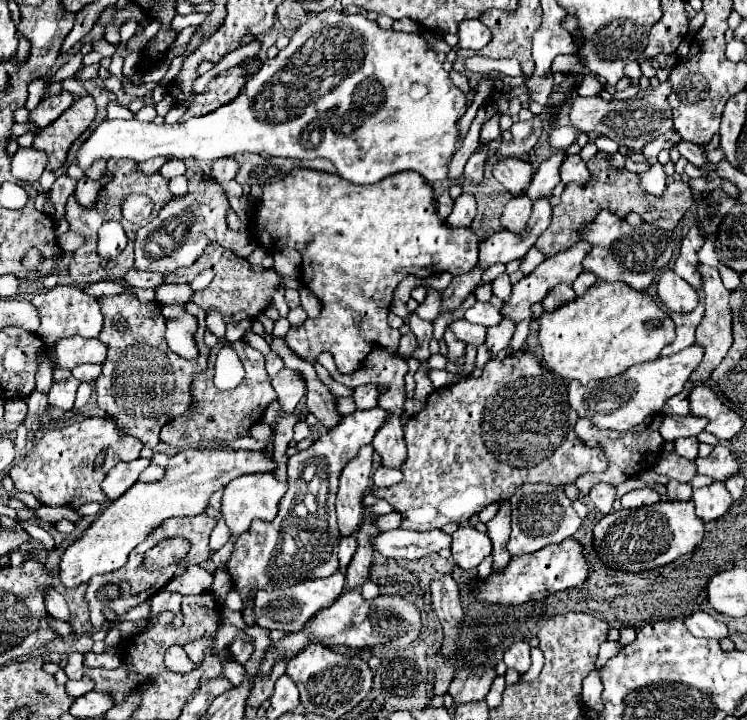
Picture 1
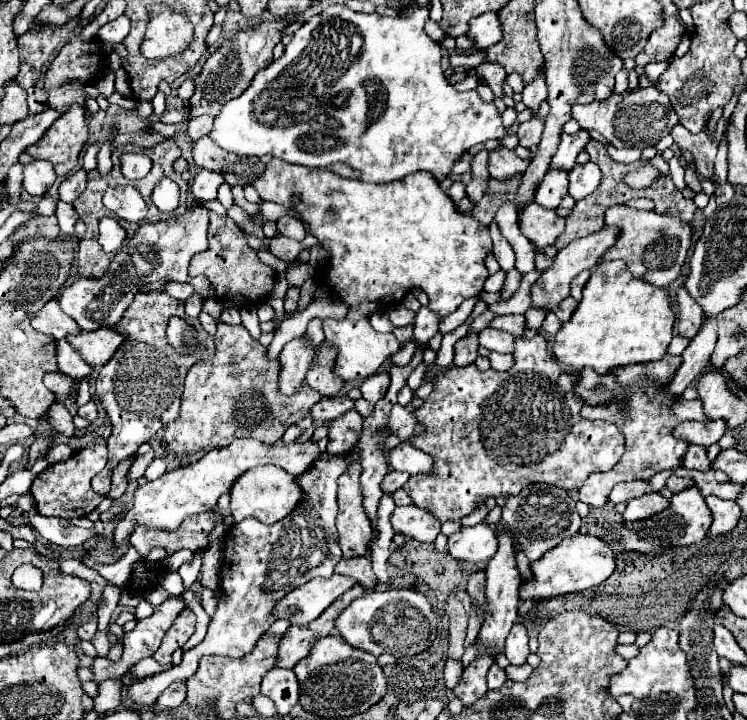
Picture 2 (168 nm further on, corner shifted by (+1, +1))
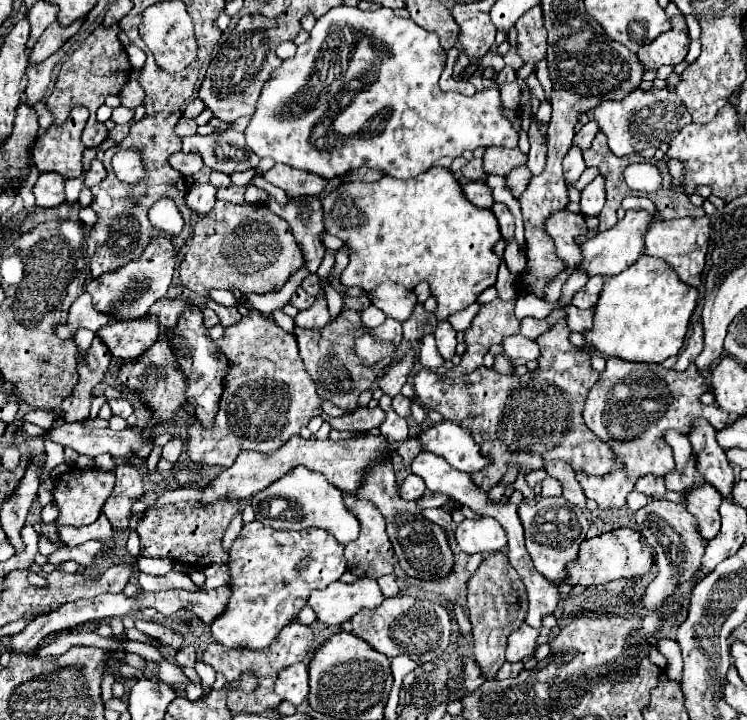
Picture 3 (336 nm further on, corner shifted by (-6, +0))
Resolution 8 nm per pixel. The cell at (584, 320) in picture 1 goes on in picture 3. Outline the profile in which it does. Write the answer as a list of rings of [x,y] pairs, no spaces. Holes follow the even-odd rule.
[[[643,255],[617,277],[607,277],[599,293],[599,301],[595,305],[593,327],[587,329],[583,337],[589,345],[593,345],[593,351],[603,357],[617,357],[623,361],[637,363],[663,363],[667,357],[679,355],[687,333],[689,317],[697,305],[697,297],[699,297],[697,289],[681,283],[677,273],[665,261]]]

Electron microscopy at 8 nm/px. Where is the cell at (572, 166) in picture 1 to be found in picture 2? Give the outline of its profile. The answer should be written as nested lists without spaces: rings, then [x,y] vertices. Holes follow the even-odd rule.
[[[594,162],[584,166],[574,166],[570,170],[570,196],[578,202],[590,196],[600,184],[600,168]]]

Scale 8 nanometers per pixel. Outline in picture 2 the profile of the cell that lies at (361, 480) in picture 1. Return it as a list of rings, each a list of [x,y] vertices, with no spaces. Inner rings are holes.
[[[352,462],[346,472],[338,478],[338,544],[344,558],[368,556],[372,540],[372,522],[362,506],[360,490],[360,462]]]

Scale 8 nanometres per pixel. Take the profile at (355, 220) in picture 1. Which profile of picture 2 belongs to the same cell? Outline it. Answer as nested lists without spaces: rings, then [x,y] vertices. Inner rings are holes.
[[[272,158],[266,164],[264,174],[258,176],[252,186],[264,200],[278,202],[286,208],[292,208],[290,196],[300,194],[302,204],[298,204],[296,210],[310,224],[310,232],[320,240],[320,244],[330,250],[328,268],[324,270],[326,274],[322,280],[334,294],[340,296],[342,302],[348,304],[350,312],[344,320],[324,320],[324,334],[326,342],[338,348],[336,372],[346,382],[368,378],[400,350],[400,342],[394,338],[394,334],[378,334],[370,326],[368,316],[372,312],[400,304],[410,288],[422,288],[430,298],[428,308],[440,320],[444,320],[466,298],[478,296],[482,292],[484,280],[488,278],[488,268],[484,264],[486,256],[492,252],[488,226],[480,224],[470,214],[458,212],[452,198],[440,188],[438,180],[430,176],[430,172],[414,172],[402,180],[388,184],[370,184],[362,180],[340,178],[330,170],[292,166],[288,162]]]

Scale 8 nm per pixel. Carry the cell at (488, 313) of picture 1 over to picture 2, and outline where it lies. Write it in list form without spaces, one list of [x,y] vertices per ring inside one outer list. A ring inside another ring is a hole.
[[[508,314],[508,316],[498,316],[490,322],[492,328],[500,328],[510,332],[512,336],[524,336],[526,334],[526,318],[522,314]]]

